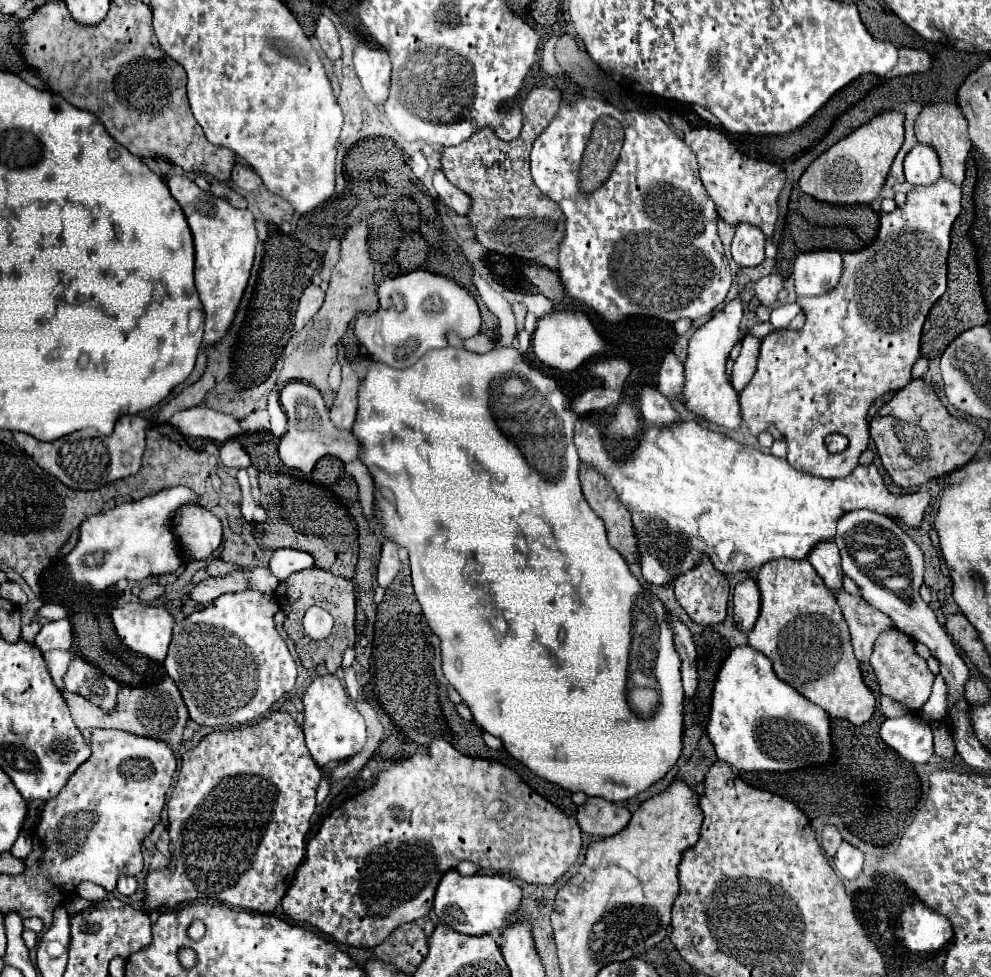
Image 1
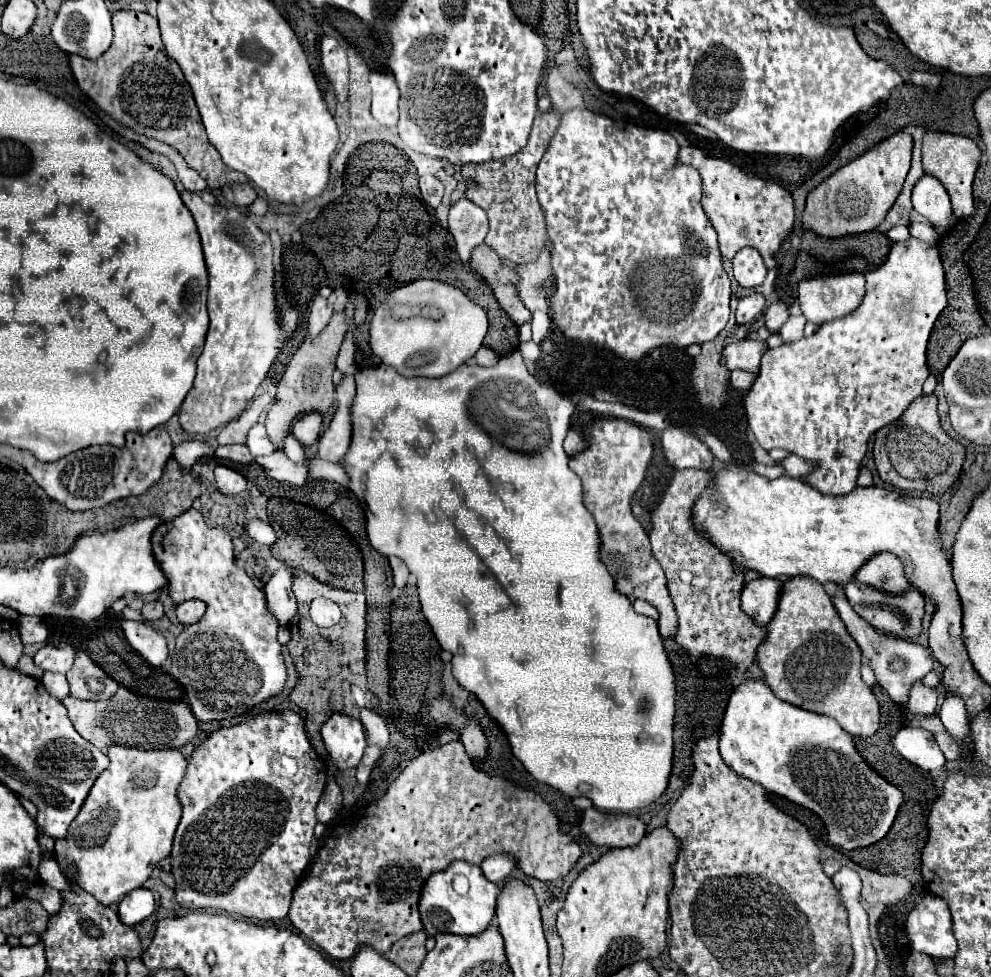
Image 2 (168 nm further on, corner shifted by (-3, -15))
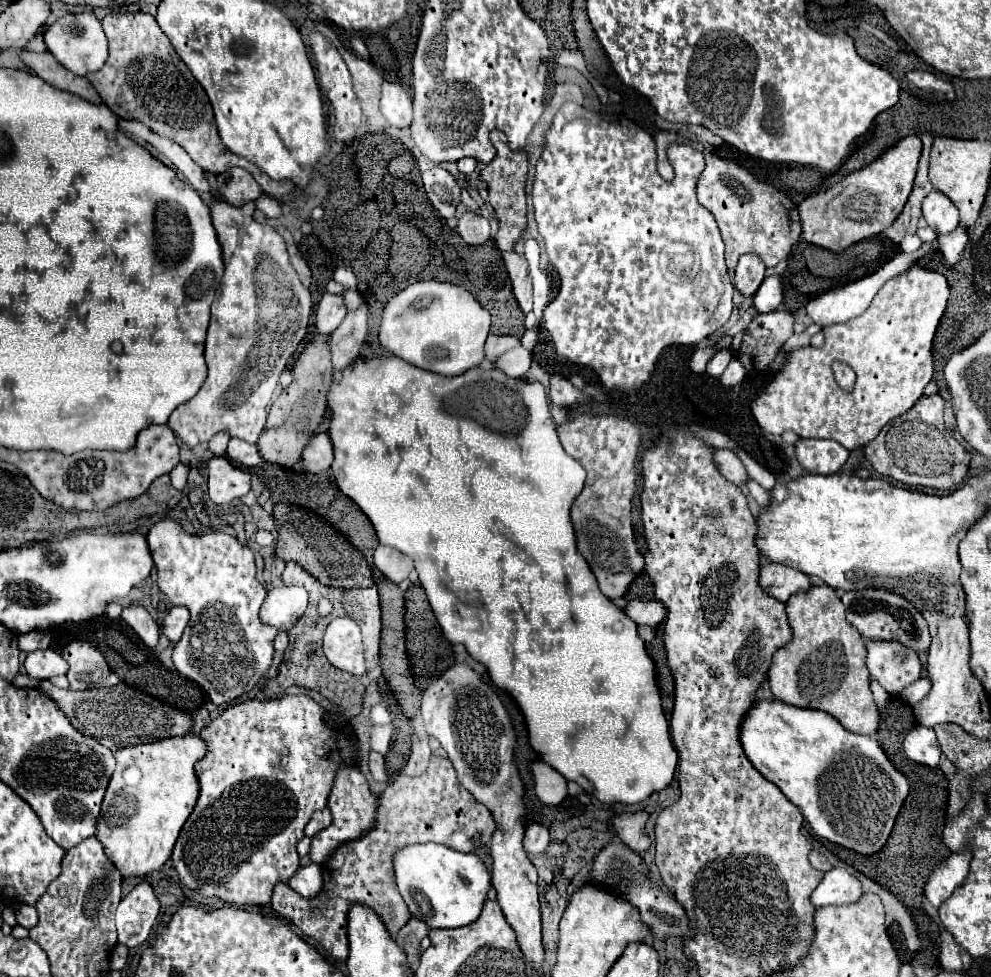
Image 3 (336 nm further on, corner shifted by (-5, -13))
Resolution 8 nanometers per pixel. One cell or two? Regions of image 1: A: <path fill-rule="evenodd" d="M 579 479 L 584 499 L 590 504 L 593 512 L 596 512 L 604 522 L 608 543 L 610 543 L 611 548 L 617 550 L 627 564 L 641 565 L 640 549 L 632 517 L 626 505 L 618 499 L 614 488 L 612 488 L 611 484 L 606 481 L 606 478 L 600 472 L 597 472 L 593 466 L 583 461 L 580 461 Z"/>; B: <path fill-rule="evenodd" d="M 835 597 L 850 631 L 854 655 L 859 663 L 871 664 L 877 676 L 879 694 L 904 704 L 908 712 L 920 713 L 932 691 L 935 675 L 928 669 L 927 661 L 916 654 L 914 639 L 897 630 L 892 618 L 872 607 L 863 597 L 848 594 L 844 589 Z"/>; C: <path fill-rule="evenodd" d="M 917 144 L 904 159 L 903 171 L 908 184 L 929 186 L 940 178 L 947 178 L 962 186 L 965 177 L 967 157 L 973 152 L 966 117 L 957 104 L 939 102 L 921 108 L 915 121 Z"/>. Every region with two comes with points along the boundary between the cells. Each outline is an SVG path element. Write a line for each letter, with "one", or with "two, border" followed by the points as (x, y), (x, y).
A: one
B: two, border (896, 629), (886, 629), (875, 640), (869, 661)
C: two, border (917, 143), (929, 145), (935, 151), (942, 176)

